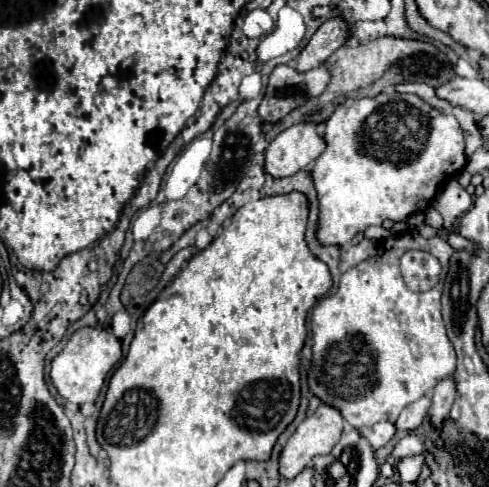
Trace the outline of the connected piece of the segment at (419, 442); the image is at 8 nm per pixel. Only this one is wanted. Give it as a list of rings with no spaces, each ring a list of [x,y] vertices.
[[[412,432],[412,434],[404,436],[402,440],[398,440],[398,444],[394,446],[392,456],[394,456],[396,460],[400,460],[400,458],[404,458],[404,456],[416,456],[416,454],[426,454],[426,452],[428,452],[428,450],[426,450],[424,438]]]

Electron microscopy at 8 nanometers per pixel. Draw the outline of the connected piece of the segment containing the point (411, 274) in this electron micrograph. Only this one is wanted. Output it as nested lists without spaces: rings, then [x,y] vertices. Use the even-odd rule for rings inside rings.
[[[406,252],[400,260],[400,270],[406,286],[414,292],[426,292],[434,288],[440,278],[440,262],[428,252]]]

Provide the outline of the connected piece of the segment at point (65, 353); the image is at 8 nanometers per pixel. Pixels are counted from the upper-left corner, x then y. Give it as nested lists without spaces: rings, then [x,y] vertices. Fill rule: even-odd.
[[[80,328],[68,338],[66,346],[52,358],[50,380],[64,400],[78,406],[86,402],[92,404],[98,398],[108,372],[120,362],[122,356],[121,341],[108,328]]]

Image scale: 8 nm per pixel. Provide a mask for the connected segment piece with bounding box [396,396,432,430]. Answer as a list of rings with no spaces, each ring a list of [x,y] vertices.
[[[420,398],[414,404],[408,404],[402,412],[400,418],[396,420],[396,430],[414,430],[416,426],[420,426],[424,422],[424,418],[428,416],[432,400],[430,398]]]

